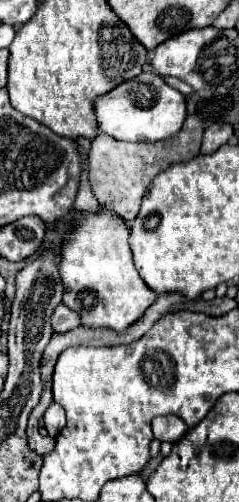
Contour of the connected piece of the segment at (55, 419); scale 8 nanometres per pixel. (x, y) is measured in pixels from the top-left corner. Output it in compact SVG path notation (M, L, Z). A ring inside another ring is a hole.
M52 402L48 406L48 410L44 412L44 426L48 430L48 436L54 438L64 428L64 424L66 424L66 412L64 412L64 408L60 404Z

